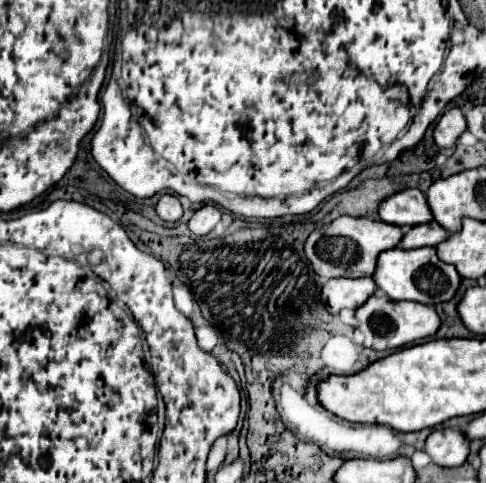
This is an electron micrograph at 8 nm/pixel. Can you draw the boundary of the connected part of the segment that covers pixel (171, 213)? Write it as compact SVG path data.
M163 195L155 207L163 223L177 223L183 215L183 207L175 195Z

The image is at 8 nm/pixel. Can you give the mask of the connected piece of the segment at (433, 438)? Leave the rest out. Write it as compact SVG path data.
M437 429L427 437L425 451L431 455L435 465L459 467L469 455L469 439L457 429Z

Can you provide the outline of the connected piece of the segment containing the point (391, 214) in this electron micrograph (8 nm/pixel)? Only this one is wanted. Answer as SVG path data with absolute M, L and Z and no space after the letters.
M405 189L385 199L379 205L379 217L399 227L415 227L433 221L431 207L419 189Z

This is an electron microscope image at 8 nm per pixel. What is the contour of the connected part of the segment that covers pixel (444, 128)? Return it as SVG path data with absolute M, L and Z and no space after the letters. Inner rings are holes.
M453 107L439 117L435 131L433 131L435 143L439 147L453 147L465 129L467 129L465 115L461 113L459 107Z

